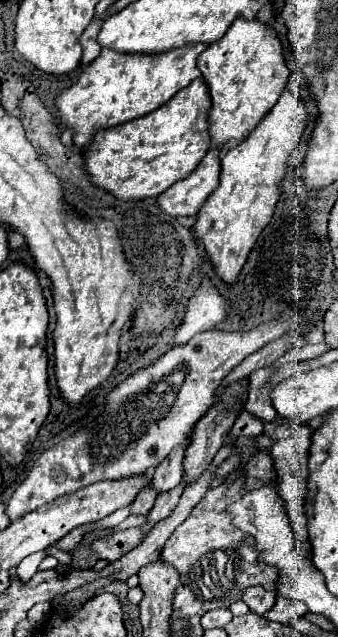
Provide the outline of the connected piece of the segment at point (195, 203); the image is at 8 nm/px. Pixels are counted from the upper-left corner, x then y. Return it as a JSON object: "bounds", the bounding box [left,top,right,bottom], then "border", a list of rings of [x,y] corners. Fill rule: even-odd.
{"bounds":[158,149,220,217],"border":[[[210,149],[194,173],[186,179],[176,181],[158,197],[158,205],[172,217],[196,215],[206,199],[220,185],[220,151]]]}

